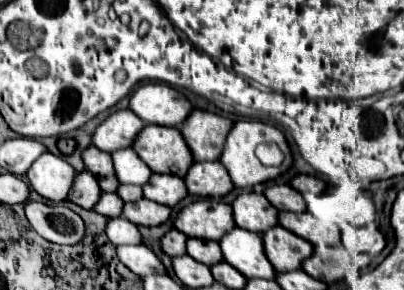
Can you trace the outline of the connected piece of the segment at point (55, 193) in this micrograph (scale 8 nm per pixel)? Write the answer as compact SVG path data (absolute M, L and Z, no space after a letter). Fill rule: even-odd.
M43 153L37 163L27 171L27 179L31 189L35 189L41 197L51 201L67 201L69 189L73 187L77 171L61 157L53 153Z

